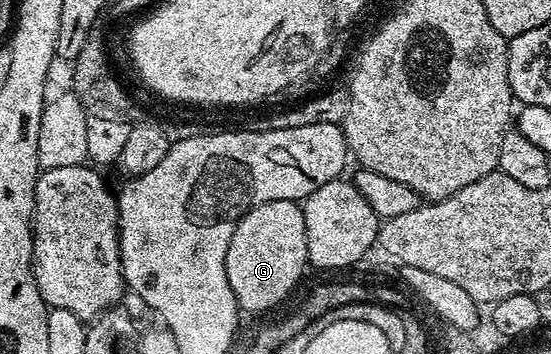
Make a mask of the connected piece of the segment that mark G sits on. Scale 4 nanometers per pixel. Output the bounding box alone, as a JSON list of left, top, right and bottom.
[225,200,308,311]

